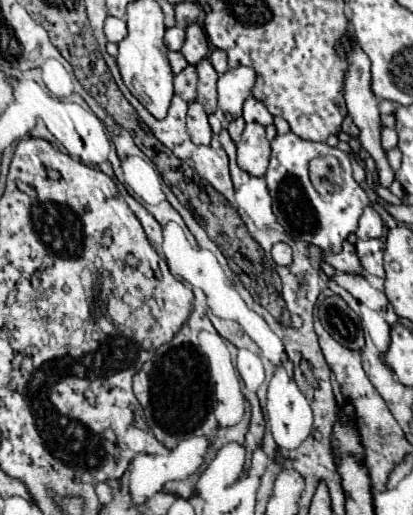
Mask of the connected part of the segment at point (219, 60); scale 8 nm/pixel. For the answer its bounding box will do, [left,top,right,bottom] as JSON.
[210,47,228,73]

